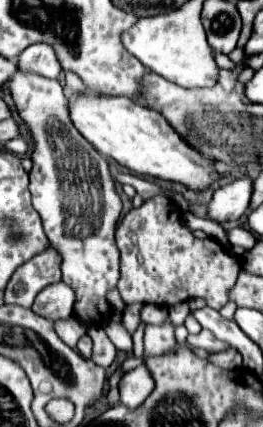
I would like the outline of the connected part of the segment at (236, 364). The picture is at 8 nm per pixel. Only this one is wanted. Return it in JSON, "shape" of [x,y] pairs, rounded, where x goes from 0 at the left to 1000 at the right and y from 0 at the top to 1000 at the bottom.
{"shape":[[[867,815],[848,824],[810,827],[795,834],[795,845],[863,867],[894,867],[920,859],[920,834],[890,815]]]}

